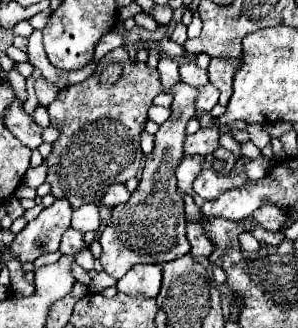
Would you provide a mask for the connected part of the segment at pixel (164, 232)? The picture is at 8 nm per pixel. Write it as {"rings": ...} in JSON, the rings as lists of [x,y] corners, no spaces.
{"rings":[[[177,83],[171,89],[171,95],[171,117],[159,127],[155,135],[155,149],[147,155],[139,187],[131,193],[131,199],[125,205],[121,203],[111,209],[111,221],[101,231],[99,261],[103,265],[103,271],[109,273],[113,279],[121,279],[137,263],[163,265],[191,251],[185,237],[187,221],[183,211],[183,195],[177,191],[175,167],[183,157],[185,125],[195,115],[193,103],[197,97],[197,89],[185,83]]]}

